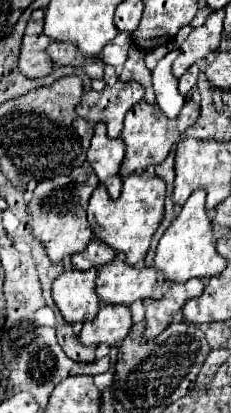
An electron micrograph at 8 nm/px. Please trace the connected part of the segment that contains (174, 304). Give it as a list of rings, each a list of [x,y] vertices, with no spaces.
[[[188,280],[186,284],[170,284],[160,300],[146,300],[146,328],[142,332],[142,338],[154,340],[160,332],[164,332],[172,322],[172,316],[182,310],[186,300],[200,296],[202,290],[202,280]]]

